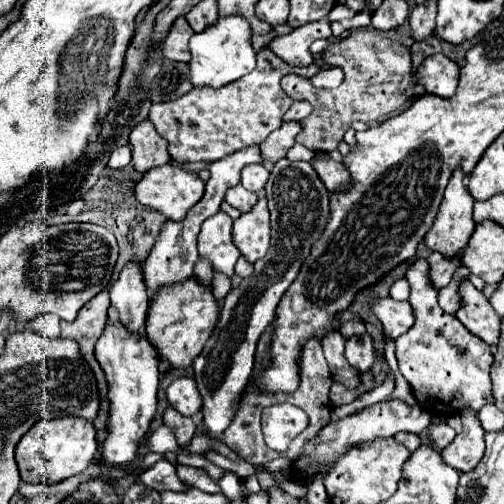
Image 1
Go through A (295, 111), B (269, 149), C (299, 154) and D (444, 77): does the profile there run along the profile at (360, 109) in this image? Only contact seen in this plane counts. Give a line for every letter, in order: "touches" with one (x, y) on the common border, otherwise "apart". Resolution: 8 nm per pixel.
A: touches (309, 103)
B: touches (299, 132)
C: touches (307, 148)
D: touches (417, 82)

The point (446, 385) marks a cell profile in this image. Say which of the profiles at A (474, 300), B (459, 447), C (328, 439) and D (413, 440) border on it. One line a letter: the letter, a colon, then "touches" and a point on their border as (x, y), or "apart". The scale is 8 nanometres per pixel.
A: touches (470, 330)
B: touches (470, 408)
C: touches (425, 408)
D: apart

